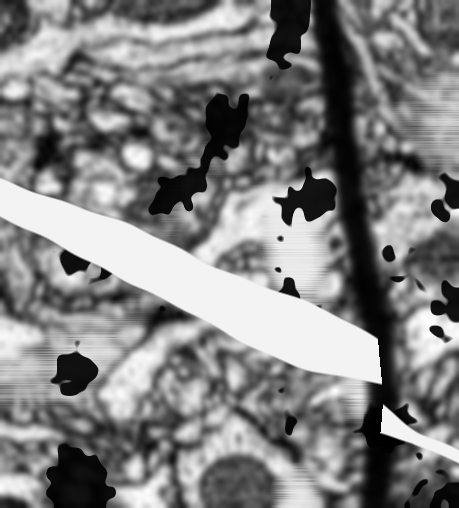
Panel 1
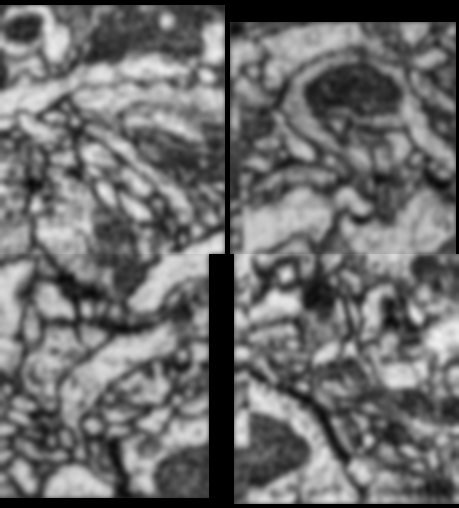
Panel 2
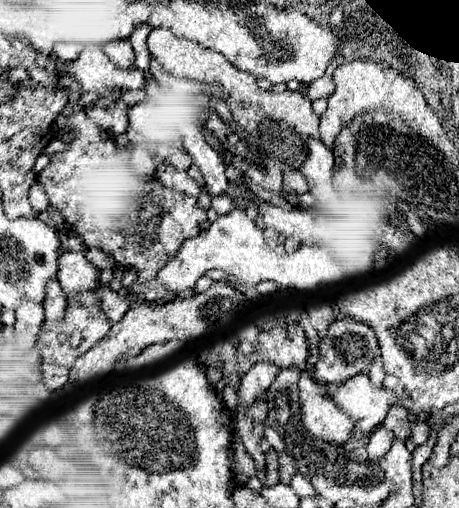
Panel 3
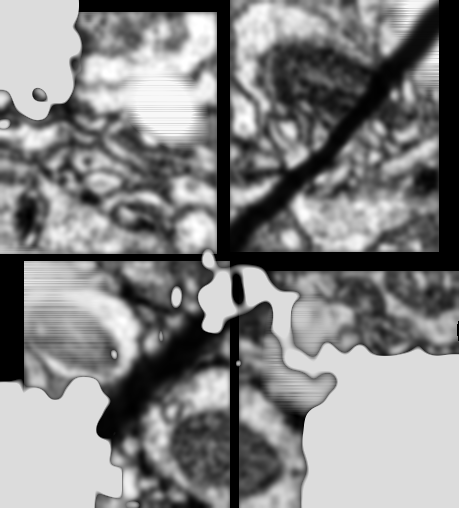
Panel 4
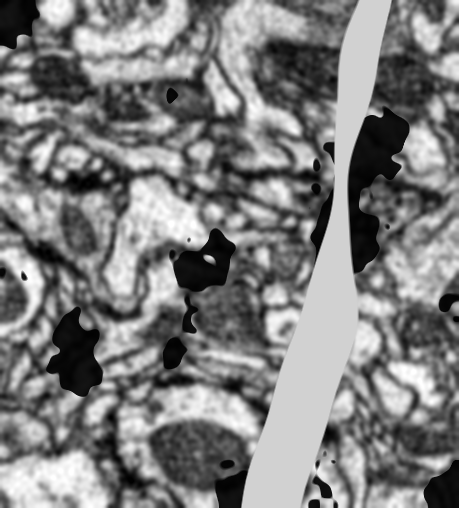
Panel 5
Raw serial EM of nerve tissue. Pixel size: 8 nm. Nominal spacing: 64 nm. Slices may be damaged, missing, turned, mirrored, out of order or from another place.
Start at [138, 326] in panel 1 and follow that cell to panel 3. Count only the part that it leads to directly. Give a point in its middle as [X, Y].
[114, 306]

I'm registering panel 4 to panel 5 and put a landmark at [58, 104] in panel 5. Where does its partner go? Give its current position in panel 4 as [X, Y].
[75, 129]

